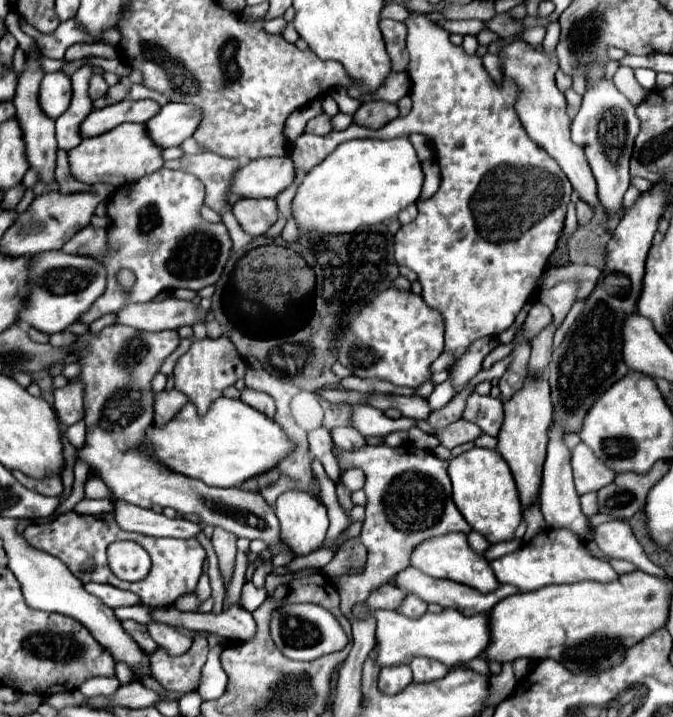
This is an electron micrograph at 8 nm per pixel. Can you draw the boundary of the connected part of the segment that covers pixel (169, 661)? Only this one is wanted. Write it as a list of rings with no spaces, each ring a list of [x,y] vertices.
[[[198,634],[188,652],[170,656],[164,648],[150,654],[152,676],[164,686],[164,690],[192,692],[200,684],[200,670],[206,664],[208,642],[204,634]]]

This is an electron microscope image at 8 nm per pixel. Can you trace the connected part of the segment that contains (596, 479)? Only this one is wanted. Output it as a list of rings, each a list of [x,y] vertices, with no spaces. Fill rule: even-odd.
[[[582,442],[572,452],[572,470],[578,494],[598,492],[598,488],[604,488],[616,478],[616,472],[610,472],[610,468],[606,468],[606,464],[598,460]]]

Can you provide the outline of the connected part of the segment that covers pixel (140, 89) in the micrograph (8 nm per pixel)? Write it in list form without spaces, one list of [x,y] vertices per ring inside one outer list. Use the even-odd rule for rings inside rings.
[[[132,84],[132,88],[130,88],[130,98],[132,98],[132,100],[150,98],[150,100],[154,100],[154,102],[158,102],[158,104],[166,104],[166,102],[168,102],[166,96],[154,92],[154,90],[150,90],[150,88],[144,88],[144,86],[140,86],[140,84]]]

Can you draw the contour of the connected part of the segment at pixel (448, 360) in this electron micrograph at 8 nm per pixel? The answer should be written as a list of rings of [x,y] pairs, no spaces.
[[[443,352],[430,366],[430,371],[432,374],[444,371],[452,365],[454,357],[452,354]]]

